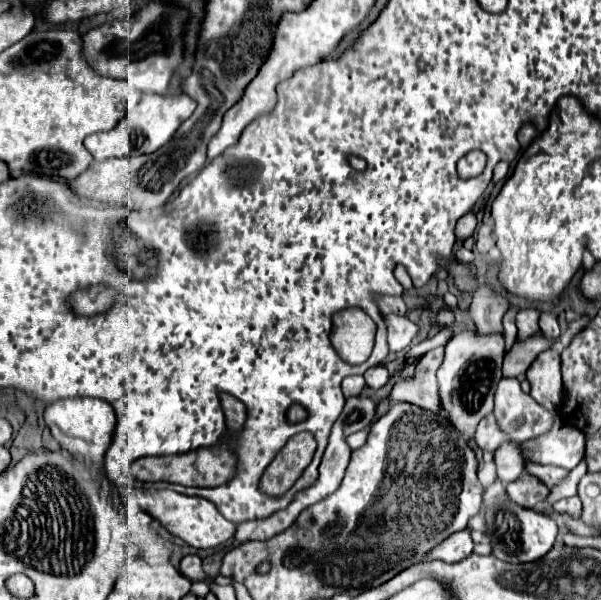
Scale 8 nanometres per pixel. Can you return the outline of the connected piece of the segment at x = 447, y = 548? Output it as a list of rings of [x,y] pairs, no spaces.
[[[469,528],[467,530],[461,530],[461,532],[455,532],[451,534],[447,540],[443,540],[439,546],[435,546],[433,552],[427,552],[427,560],[443,560],[443,562],[459,562],[463,560],[465,556],[469,556],[473,552],[473,540],[471,540],[471,534],[469,534]]]

